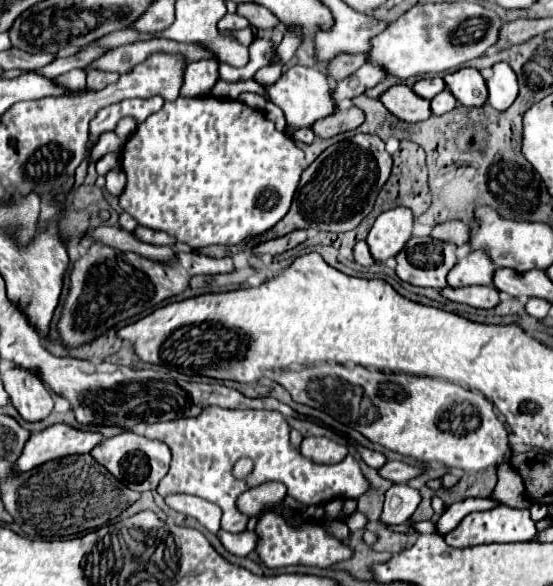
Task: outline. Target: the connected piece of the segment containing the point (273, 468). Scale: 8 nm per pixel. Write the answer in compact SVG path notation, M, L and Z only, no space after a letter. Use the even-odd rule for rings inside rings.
M217 406L205 408L197 418L179 418L171 422L149 424L145 436L161 440L169 446L173 460L167 476L159 482L161 496L173 492L195 494L217 504L223 510L221 528L227 532L243 532L247 518L237 510L235 500L241 492L263 482L283 482L287 494L305 506L325 506L335 498L353 498L367 494L371 482L363 476L359 462L347 454L337 464L317 464L301 456L289 442L289 424L279 412L271 410L225 410ZM239 458L253 460L253 472L247 478L235 478L233 466Z

